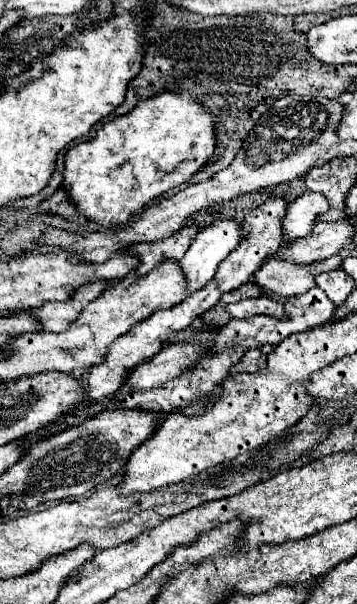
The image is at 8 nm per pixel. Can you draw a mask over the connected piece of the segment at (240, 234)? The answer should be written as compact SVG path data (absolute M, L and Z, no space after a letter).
M220 217L204 227L180 259L188 289L202 289L214 277L216 267L242 243L244 237L244 227L228 217Z

